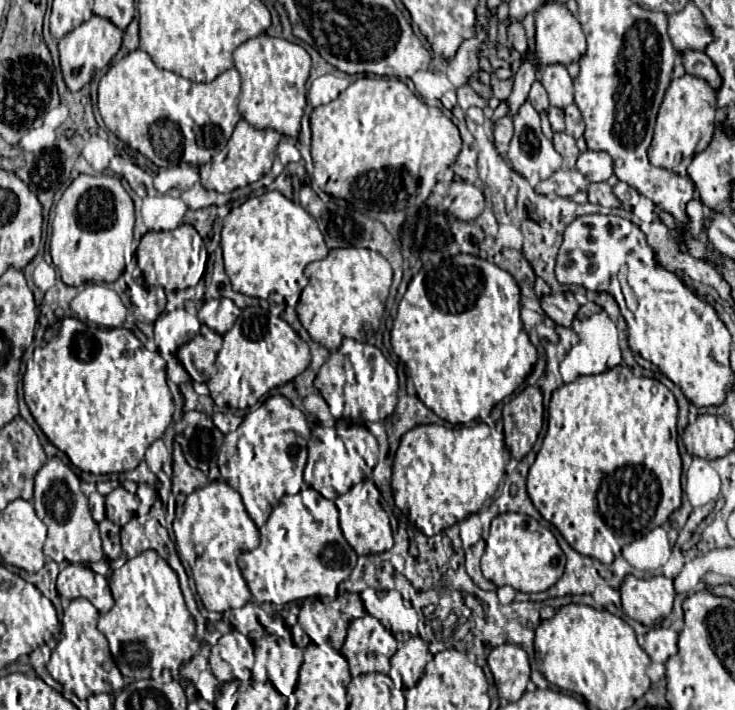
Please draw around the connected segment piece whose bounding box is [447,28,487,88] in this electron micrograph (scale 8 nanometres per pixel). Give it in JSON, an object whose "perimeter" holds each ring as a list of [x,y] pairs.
{"perimeter":[[[479,28],[477,36],[471,40],[465,40],[461,44],[461,48],[457,50],[453,62],[447,66],[447,76],[449,80],[459,88],[461,84],[465,84],[469,80],[471,74],[479,72],[479,58],[477,58],[477,50],[479,46],[485,42],[487,38],[487,30]]]}

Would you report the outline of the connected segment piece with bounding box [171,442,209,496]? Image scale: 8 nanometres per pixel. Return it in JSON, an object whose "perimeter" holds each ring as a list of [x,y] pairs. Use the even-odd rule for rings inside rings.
{"perimeter":[[[177,442],[173,444],[172,459],[173,472],[171,481],[173,495],[189,495],[193,490],[203,488],[205,484],[209,484],[207,475],[204,472],[189,466],[185,460],[182,448]]]}

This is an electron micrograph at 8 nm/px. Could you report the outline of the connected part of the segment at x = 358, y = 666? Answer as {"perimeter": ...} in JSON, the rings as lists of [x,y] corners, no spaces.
{"perimeter":[[[365,614],[351,622],[341,650],[349,662],[351,676],[367,672],[389,674],[389,660],[397,650],[397,640],[377,618]]]}

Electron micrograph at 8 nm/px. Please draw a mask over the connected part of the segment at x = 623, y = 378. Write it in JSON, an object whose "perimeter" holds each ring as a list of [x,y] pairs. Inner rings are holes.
{"perimeter":[[[619,364],[619,366],[615,366],[603,374],[597,374],[597,376],[579,376],[575,382],[559,386],[551,396],[549,424],[547,424],[547,434],[545,434],[543,446],[537,454],[537,460],[529,468],[527,492],[529,492],[535,508],[539,510],[539,514],[559,530],[559,534],[569,542],[569,546],[573,550],[581,552],[583,556],[595,558],[603,564],[611,564],[621,554],[621,548],[625,544],[631,544],[633,540],[639,540],[641,536],[645,536],[645,532],[651,532],[653,528],[663,526],[667,522],[667,518],[677,508],[681,508],[683,490],[681,490],[681,456],[679,456],[679,448],[677,448],[677,402],[675,402],[675,396],[667,390],[667,386],[663,386],[655,378],[633,376],[631,368],[625,364]]]}

